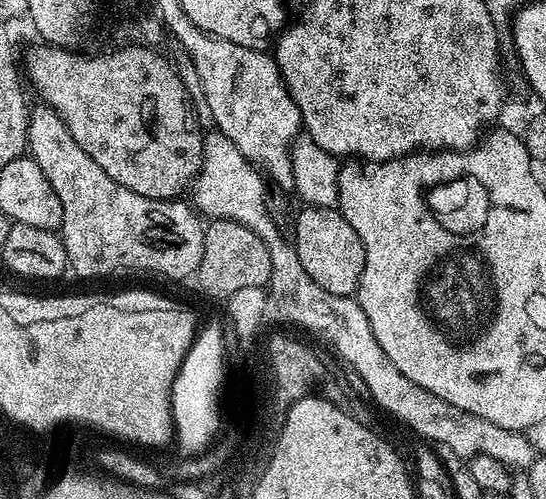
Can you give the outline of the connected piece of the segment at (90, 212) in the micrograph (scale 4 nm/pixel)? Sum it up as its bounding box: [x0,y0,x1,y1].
[26,107,206,281]

